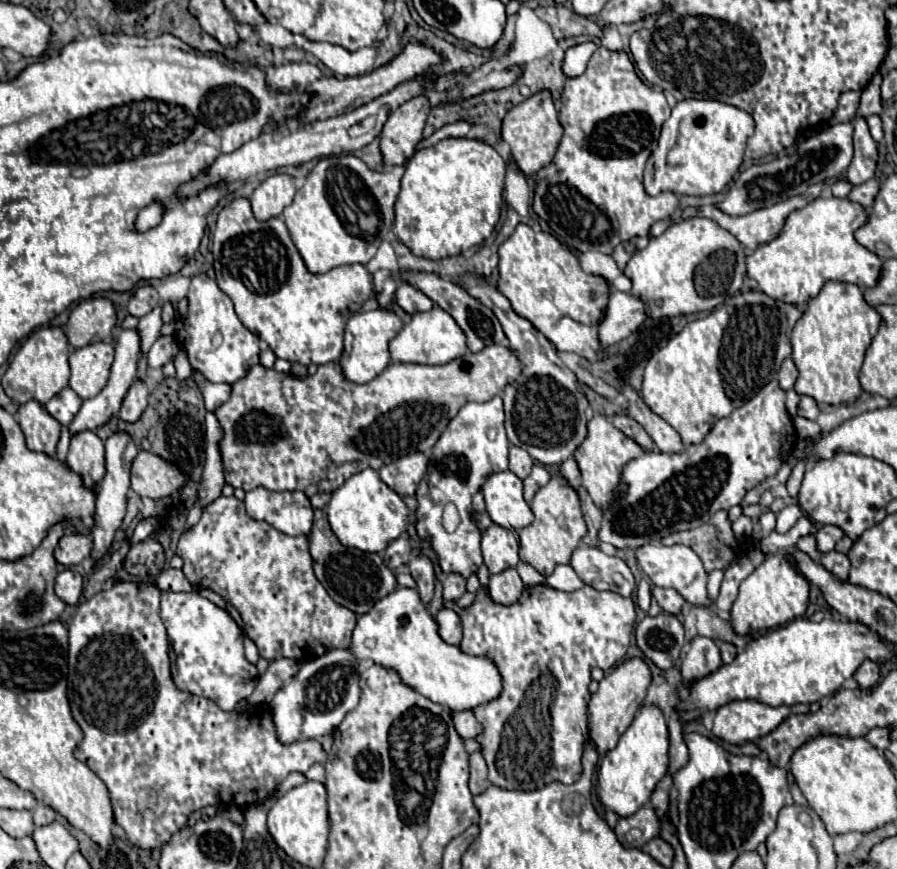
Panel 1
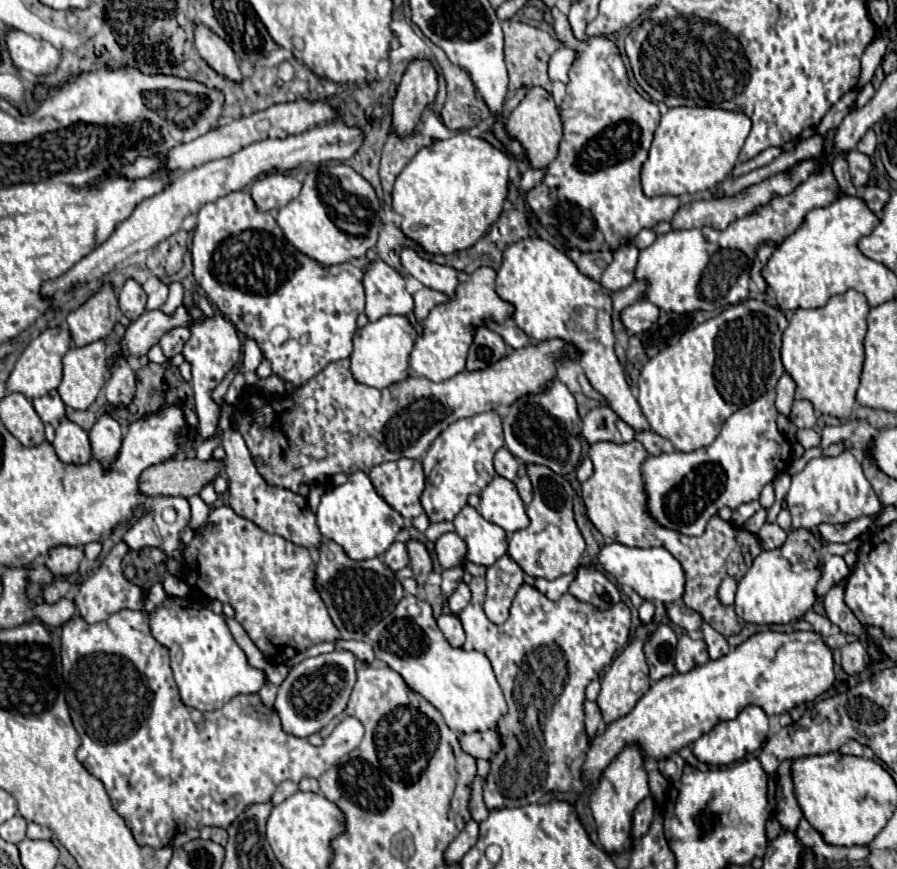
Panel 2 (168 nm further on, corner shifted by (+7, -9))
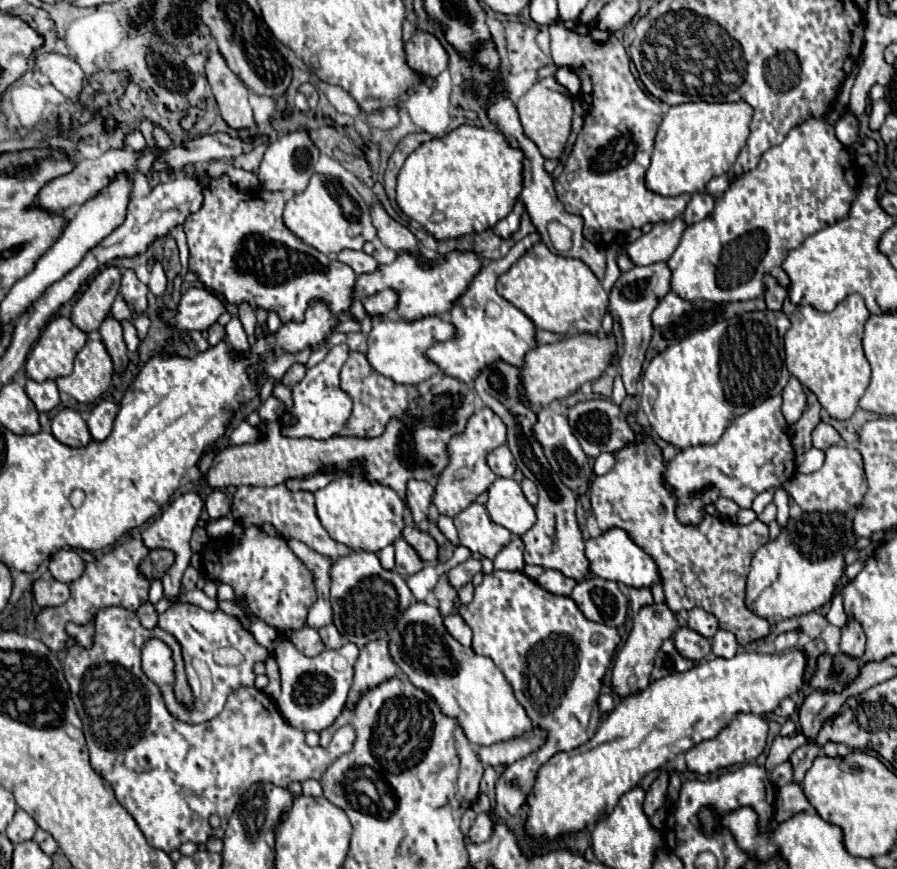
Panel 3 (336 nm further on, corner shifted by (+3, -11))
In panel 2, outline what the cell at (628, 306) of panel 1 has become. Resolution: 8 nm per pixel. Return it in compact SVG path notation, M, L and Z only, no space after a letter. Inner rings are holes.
M647 298L637 300L633 306L627 306L621 312L621 320L625 322L625 328L629 334L639 334L649 330L649 326L657 322L659 316L661 316L661 310L655 304L651 304Z

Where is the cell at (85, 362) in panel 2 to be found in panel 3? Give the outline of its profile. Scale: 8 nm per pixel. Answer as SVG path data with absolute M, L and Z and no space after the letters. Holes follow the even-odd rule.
M89 338L77 352L75 368L69 376L57 378L59 392L73 396L81 404L97 402L109 388L113 376L113 362L105 344L99 338Z

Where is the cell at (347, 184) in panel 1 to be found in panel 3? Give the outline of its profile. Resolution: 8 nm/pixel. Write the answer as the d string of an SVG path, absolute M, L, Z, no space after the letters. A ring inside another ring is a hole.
M313 174L305 192L295 194L287 202L283 222L299 240L323 254L337 254L347 248L363 250L363 244L377 236L371 222L371 206L363 200L355 186L325 174Z

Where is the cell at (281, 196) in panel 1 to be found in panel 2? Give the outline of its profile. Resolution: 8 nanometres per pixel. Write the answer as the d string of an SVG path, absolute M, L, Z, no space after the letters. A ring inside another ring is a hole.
M271 172L251 184L251 196L259 210L279 210L301 192L301 180L287 172Z

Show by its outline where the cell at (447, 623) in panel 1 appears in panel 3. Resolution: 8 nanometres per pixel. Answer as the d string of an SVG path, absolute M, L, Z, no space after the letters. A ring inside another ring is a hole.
M449 614L449 616L445 616L443 618L443 624L445 624L445 628L447 628L447 632L455 638L455 640L459 640L463 646L471 646L471 636L473 636L473 632L471 632L471 628L465 624L465 620L461 620L461 616L459 614Z

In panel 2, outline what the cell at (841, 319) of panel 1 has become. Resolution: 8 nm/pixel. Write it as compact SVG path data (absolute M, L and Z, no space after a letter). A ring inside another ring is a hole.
M847 290L845 294L833 296L823 308L815 310L797 310L793 318L789 320L789 326L783 332L783 346L781 346L781 358L785 372L791 374L791 378L797 384L795 398L797 400L809 400L813 402L813 408L821 414L829 414L835 418L849 418L855 404L855 392L859 388L859 376L863 368L863 338L867 332L867 314L869 314L867 298L861 292Z

